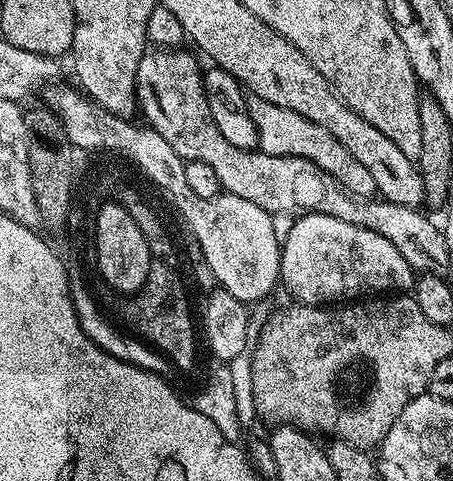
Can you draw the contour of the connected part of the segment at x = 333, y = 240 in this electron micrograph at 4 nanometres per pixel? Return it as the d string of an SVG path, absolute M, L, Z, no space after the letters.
M303 215L297 223L288 228L281 245L281 277L280 282L294 295L298 304L306 307L337 305L342 301L361 297L364 291L373 293L409 293L415 282L415 272L403 261L399 249L387 241L387 237L379 237L379 233L371 233L371 229L363 229L359 225L347 225L347 221L339 221L339 217L326 215Z

